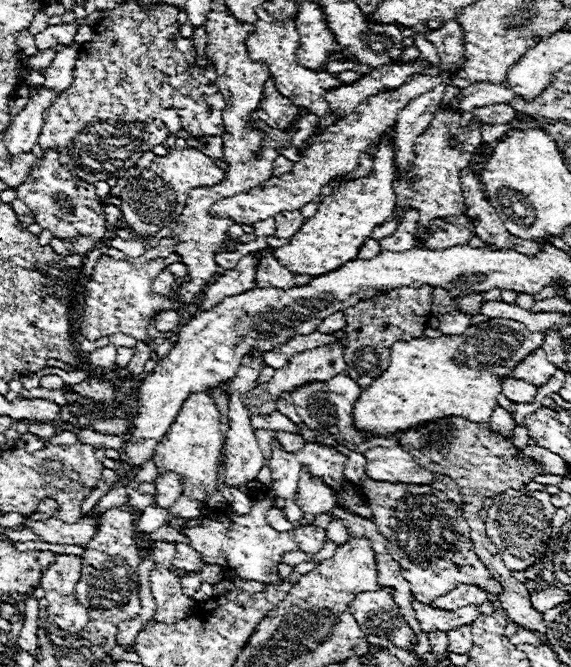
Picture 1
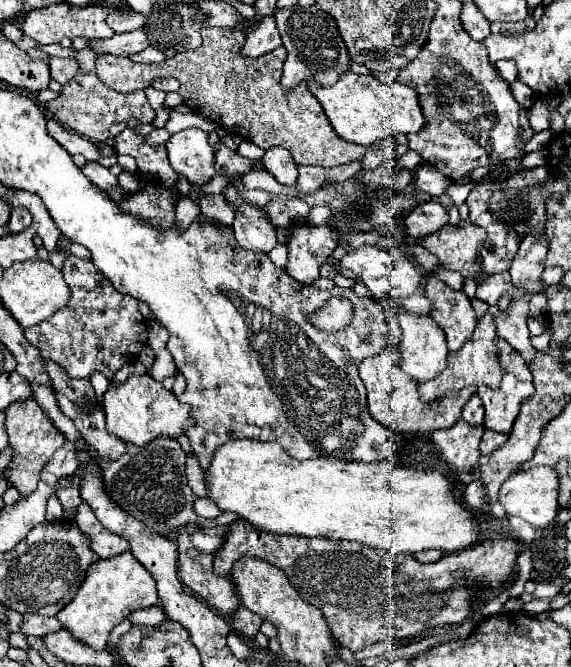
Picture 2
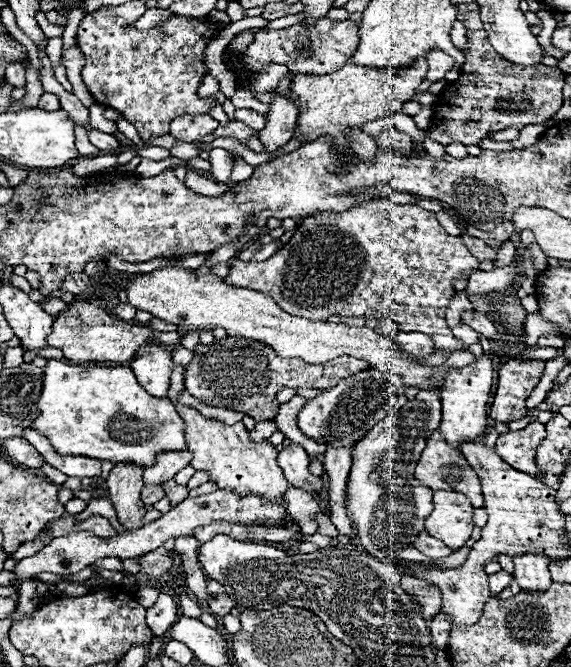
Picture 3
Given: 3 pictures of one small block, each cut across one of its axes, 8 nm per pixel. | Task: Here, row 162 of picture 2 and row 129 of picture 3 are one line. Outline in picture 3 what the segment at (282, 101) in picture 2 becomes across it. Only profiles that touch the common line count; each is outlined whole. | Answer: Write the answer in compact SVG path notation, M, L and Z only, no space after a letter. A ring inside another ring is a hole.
M418 56L410 66L402 70L392 68L366 68L358 64L346 64L332 74L296 74L292 80L292 92L300 98L300 116L294 136L304 136L304 144L318 136L332 136L340 152L350 152L346 130L350 126L362 126L378 116L394 114L404 102L412 100L418 86L426 78L428 56Z

